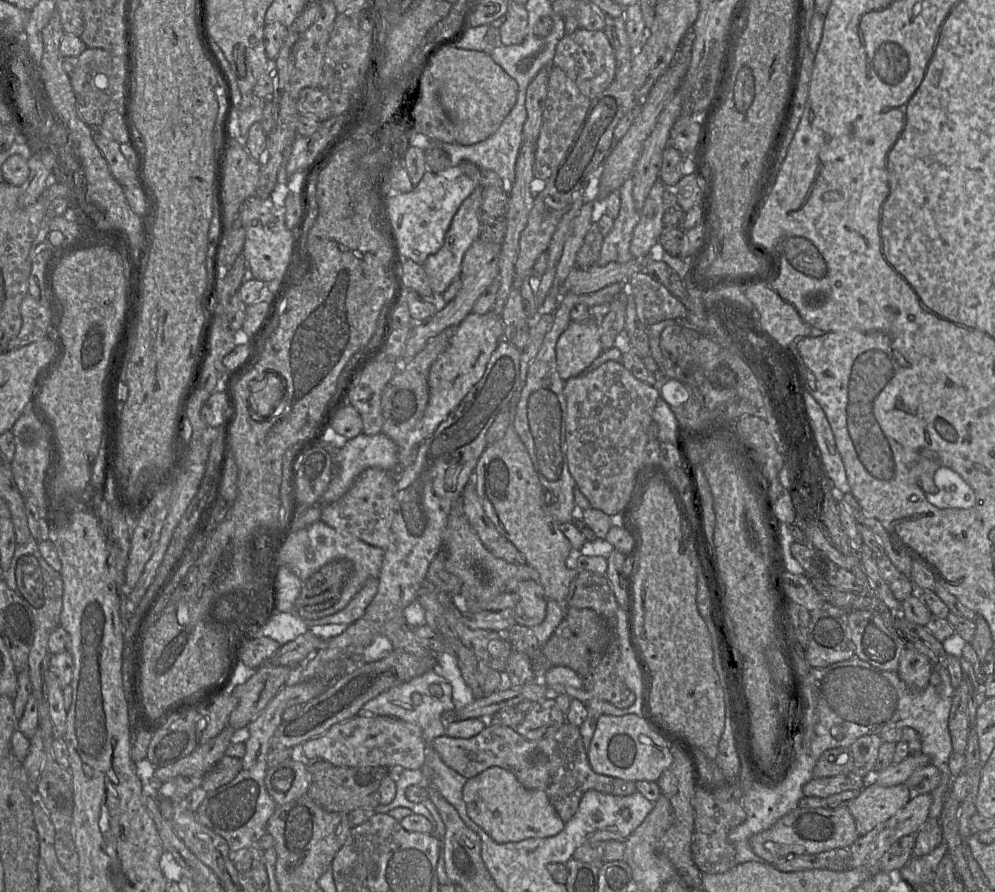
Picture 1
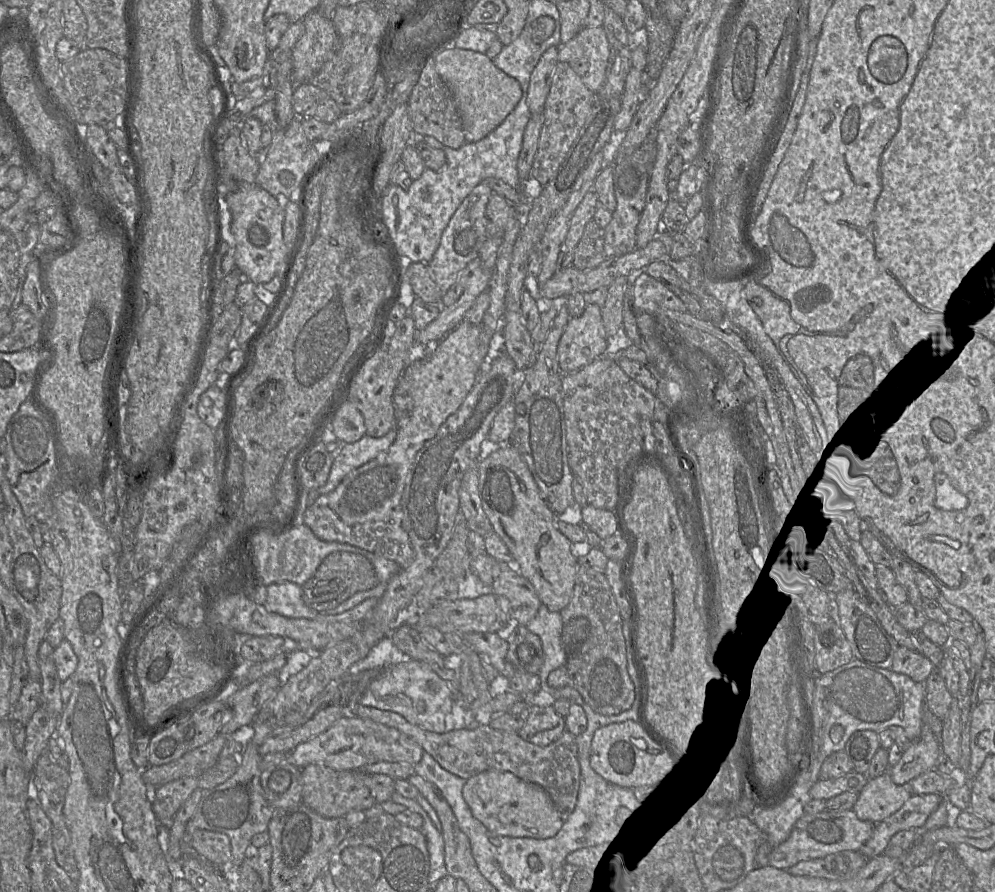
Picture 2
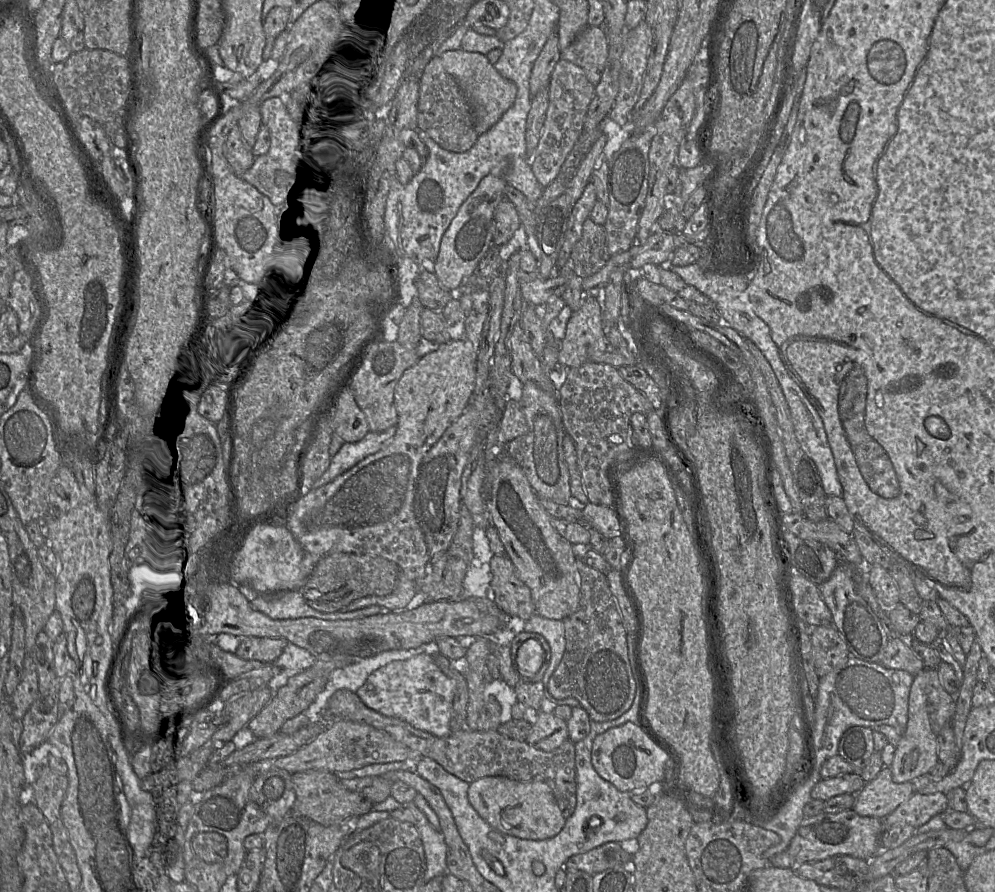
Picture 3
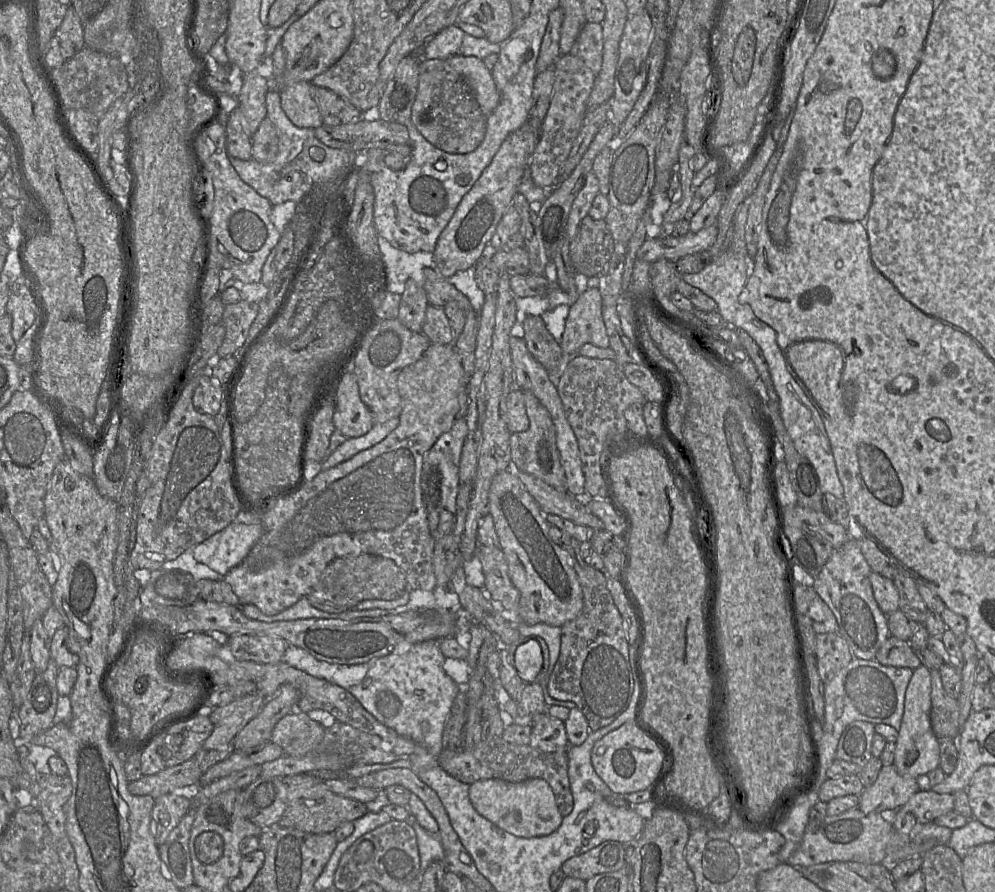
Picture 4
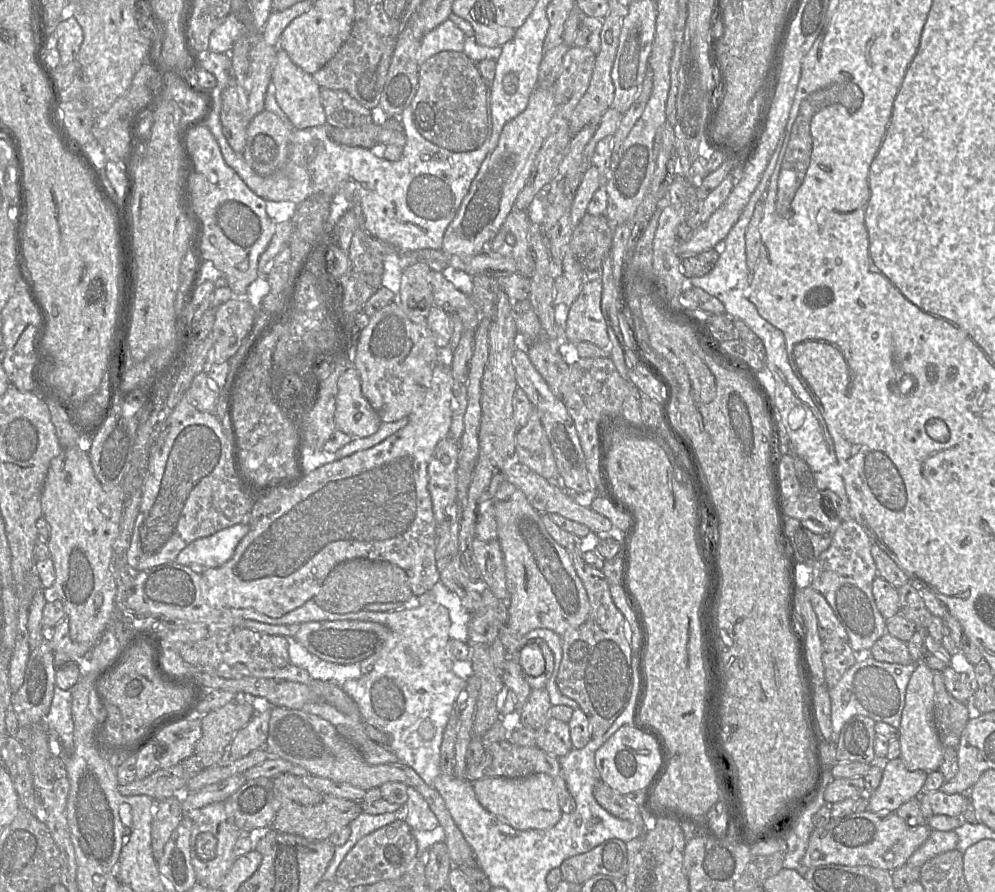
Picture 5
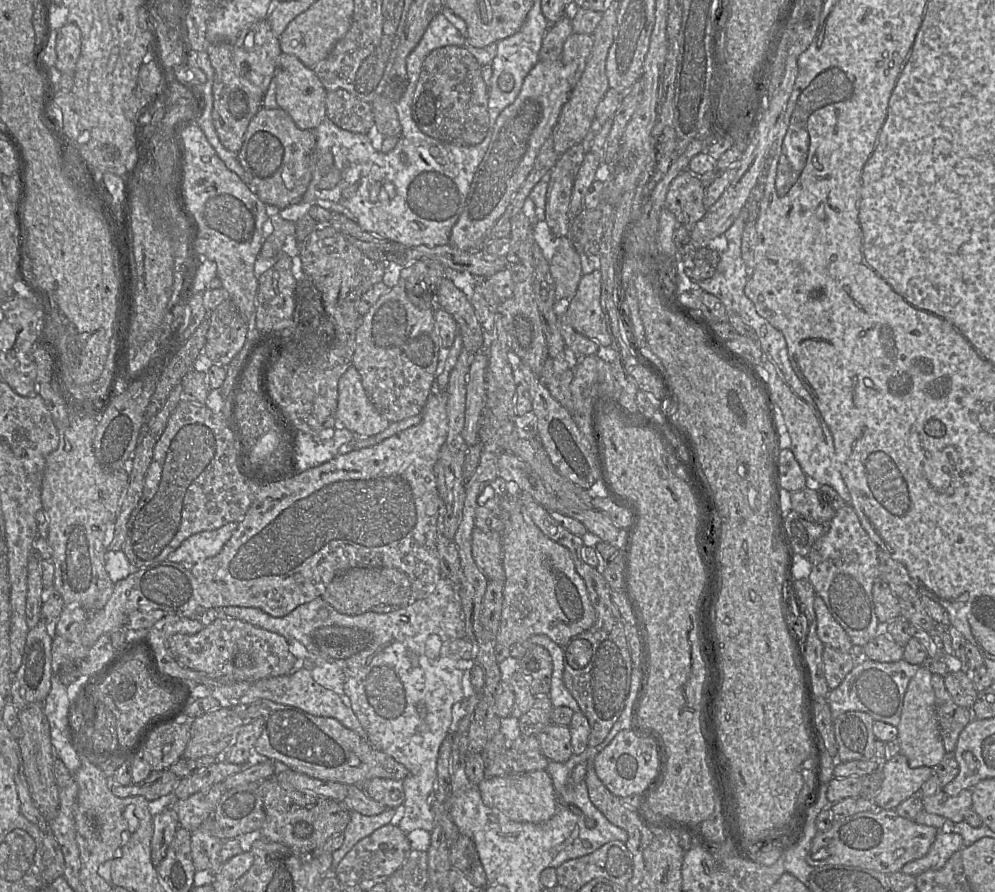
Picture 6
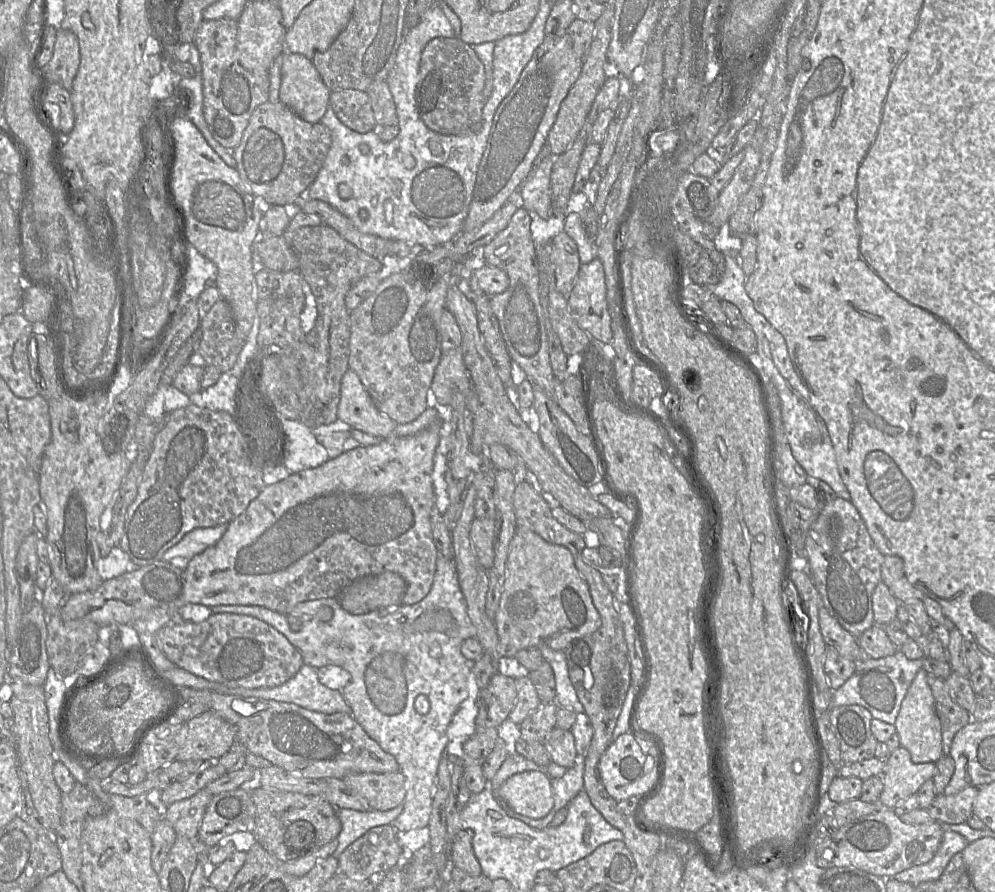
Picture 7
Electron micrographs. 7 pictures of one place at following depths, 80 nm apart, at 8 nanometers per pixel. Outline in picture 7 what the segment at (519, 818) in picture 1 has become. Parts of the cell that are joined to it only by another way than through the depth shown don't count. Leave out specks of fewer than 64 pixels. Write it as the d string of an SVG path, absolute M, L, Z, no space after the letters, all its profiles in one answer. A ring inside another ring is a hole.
M537 770L516 773L498 789L497 799L506 802L518 814L532 819L543 818L554 805L551 779Z

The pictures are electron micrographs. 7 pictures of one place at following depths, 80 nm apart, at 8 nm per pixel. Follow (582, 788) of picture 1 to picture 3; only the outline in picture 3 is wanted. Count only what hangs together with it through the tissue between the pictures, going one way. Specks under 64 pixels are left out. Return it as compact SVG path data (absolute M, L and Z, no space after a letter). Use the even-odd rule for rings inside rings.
M347 689L334 690L327 695L328 712L335 719L367 724L389 733L396 741L440 764L447 772L471 783L485 776L505 776L518 781L542 781L553 791L562 815L567 819L576 807L575 743L565 740L552 751L543 751L526 741L506 737L496 730L479 731L466 727L453 729L448 736L437 737L414 728L409 723L384 716L367 707L358 695Z

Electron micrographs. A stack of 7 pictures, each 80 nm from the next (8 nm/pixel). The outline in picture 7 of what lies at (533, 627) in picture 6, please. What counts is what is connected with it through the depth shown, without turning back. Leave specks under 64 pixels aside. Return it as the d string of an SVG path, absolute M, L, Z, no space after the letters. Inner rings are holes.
M518 526L509 544L506 577L493 622L501 657L514 657L522 649L542 646L564 651L571 641L601 626L588 584L576 569L570 551Z

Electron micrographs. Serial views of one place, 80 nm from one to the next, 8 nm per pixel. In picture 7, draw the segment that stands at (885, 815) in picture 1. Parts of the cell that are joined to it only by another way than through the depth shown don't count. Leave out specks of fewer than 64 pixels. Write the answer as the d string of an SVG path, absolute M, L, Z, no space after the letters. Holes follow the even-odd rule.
M902 746L890 752L882 775L881 807L893 809L900 801L917 793L921 785L934 776L935 767L933 762L914 763L909 751Z

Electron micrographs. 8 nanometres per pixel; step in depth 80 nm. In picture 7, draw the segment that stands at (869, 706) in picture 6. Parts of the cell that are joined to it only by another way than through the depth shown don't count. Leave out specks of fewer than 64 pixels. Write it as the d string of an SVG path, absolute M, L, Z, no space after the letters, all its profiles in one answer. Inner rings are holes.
M900 649L893 655L878 659L864 656L862 660L857 662L857 668L853 675L838 689L833 690L832 707L857 704L866 708L873 718L894 724L907 690L922 666L923 659L908 659Z

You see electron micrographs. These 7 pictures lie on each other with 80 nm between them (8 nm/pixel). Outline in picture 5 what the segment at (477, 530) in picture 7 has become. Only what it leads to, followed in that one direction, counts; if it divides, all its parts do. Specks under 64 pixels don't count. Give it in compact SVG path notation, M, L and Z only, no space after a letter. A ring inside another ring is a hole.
M475 537L472 545L482 581L508 608L510 593L507 589L504 557L498 539L483 541Z

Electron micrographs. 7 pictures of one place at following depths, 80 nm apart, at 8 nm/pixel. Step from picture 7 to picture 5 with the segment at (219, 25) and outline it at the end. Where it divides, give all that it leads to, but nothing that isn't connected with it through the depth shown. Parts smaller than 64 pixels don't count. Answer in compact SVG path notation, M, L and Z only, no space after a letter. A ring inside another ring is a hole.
M235 76L229 79L221 93L221 100L222 133L232 150L242 154L246 144L246 129L253 117L249 112L246 95L237 84Z

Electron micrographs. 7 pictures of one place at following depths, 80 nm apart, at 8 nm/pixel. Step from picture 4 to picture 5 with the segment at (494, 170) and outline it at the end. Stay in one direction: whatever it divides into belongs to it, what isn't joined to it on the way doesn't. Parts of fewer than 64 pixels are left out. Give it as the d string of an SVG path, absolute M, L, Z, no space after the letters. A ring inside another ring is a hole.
M555 85L553 88L536 87L529 97L526 109L504 125L497 146L481 164L468 193L444 233L441 248L444 252L473 256L488 247L488 242L513 209L516 197L531 174L537 153L548 136L549 122L555 112L554 94Z

